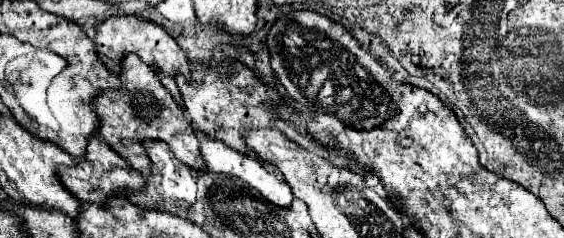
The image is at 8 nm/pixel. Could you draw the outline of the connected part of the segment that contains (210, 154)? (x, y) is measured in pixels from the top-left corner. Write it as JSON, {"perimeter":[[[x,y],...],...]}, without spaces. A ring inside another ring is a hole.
{"perimeter":[[[201,134],[197,136],[201,140],[201,154],[205,156],[205,164],[209,172],[237,176],[249,186],[253,186],[255,190],[259,190],[265,200],[281,208],[287,208],[293,202],[295,196],[289,184],[283,178],[279,178],[275,172],[267,170],[261,162],[221,144],[219,140],[213,140]]]}

